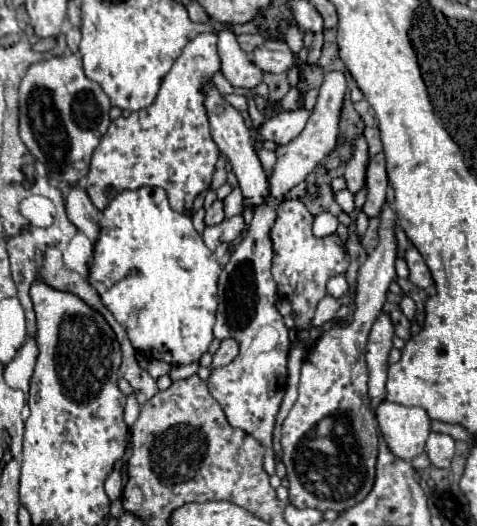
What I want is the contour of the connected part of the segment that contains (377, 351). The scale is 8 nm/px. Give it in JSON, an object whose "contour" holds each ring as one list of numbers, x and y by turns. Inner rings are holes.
{"contour":[[382,312,372,326,368,346,366,346,366,362,368,362,368,396,370,406,376,408,386,398,386,380,388,380,388,352,392,350,394,328,390,318]]}

